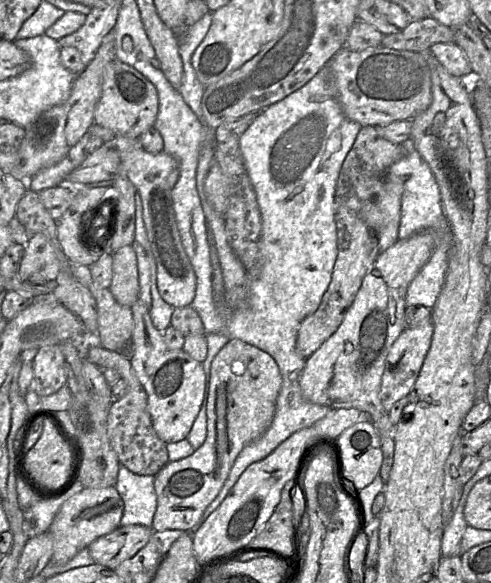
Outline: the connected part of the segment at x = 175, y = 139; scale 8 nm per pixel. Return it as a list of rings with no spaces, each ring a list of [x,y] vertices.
[[[123,46],[121,49],[115,49],[116,59],[129,64],[142,73],[153,83],[157,90],[159,106],[154,126],[163,138],[163,151],[173,156],[178,162],[179,178],[172,189],[172,200],[182,244],[196,275],[196,293],[190,306],[199,314],[204,325],[205,335],[225,333],[230,339],[238,339],[257,347],[275,360],[282,377],[282,384],[276,400],[275,413],[271,425],[258,439],[249,443],[238,454],[220,492],[207,506],[196,526],[188,531],[193,540],[193,535],[195,535],[196,531],[220,506],[241,474],[251,464],[266,458],[290,435],[311,426],[324,418],[332,410],[328,406],[312,403],[303,396],[300,379],[306,359],[296,351],[296,338],[301,322],[316,311],[331,282],[333,267],[337,257],[336,227],[333,217],[336,183],[342,164],[362,126],[345,116],[338,100],[333,73],[327,63],[303,87],[262,110],[248,129],[241,135],[239,146],[242,158],[251,185],[255,191],[261,214],[262,232],[260,251],[263,265],[257,276],[251,278],[249,281],[248,297],[244,304],[231,310],[225,306],[225,313],[222,313],[217,308],[213,299],[210,245],[207,238],[206,218],[196,184],[196,170],[200,149],[205,142],[211,142],[211,131],[214,130],[206,130],[204,123],[197,118],[185,103],[180,92],[166,79],[162,70],[152,65],[151,60],[156,57],[156,54],[152,54],[151,57],[143,60],[142,55],[146,54],[146,52],[139,52],[136,55],[134,46],[132,52],[126,52]]]

